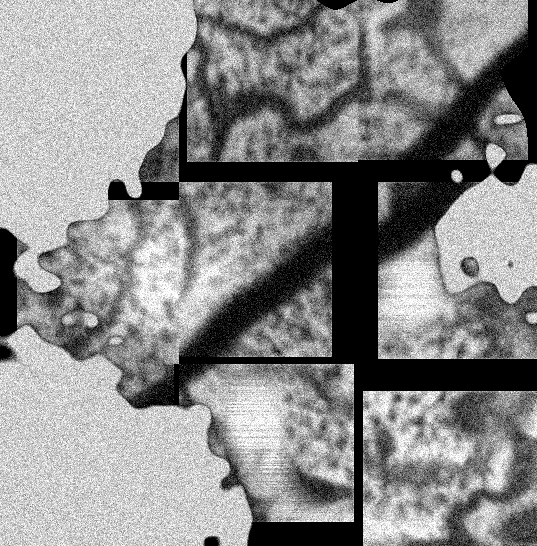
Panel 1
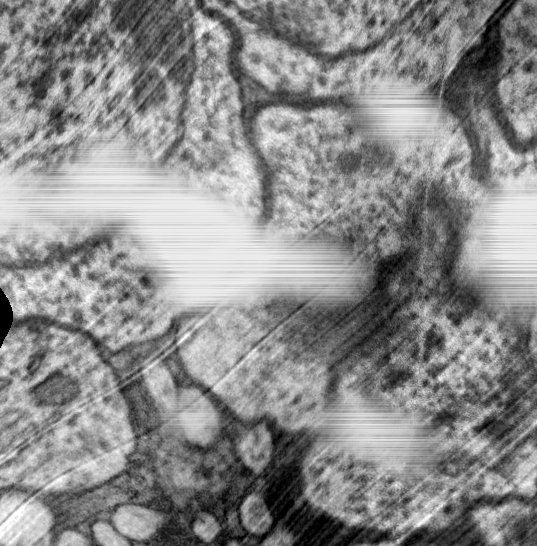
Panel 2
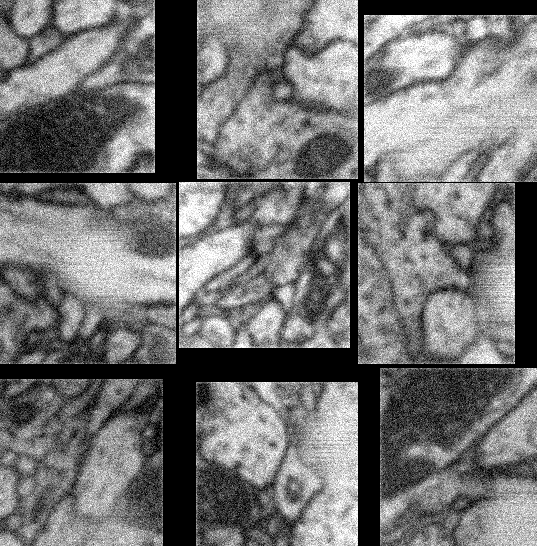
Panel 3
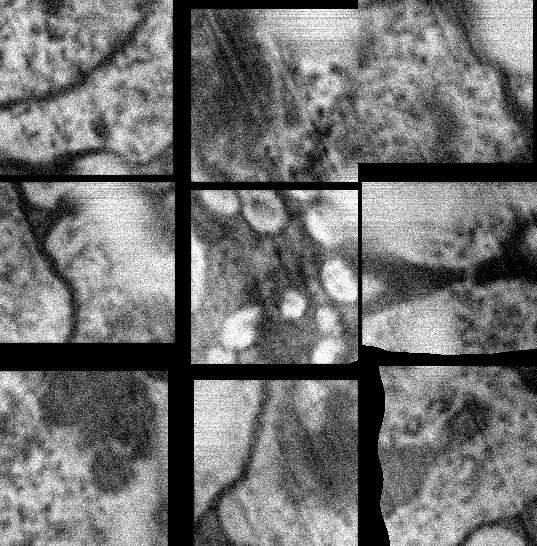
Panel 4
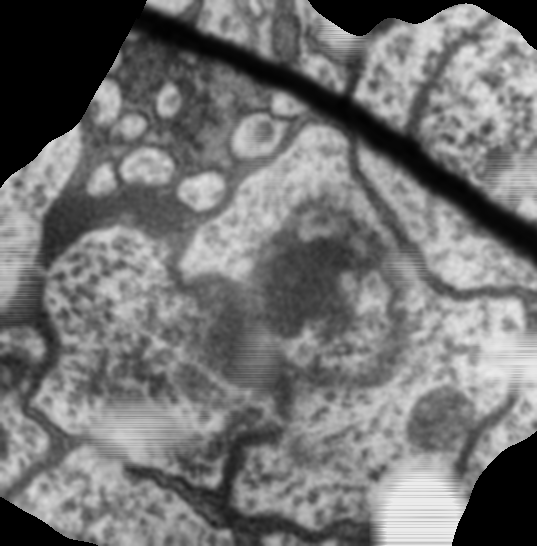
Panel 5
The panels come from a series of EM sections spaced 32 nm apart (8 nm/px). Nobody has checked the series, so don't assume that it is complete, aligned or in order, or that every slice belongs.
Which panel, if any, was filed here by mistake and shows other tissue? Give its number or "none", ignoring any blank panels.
3

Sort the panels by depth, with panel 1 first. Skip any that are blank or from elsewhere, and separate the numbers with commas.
1, 2, 4, 5

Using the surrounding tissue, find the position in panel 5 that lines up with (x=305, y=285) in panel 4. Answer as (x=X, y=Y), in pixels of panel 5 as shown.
(x=173, y=128)

